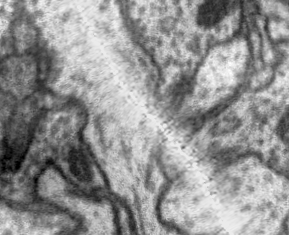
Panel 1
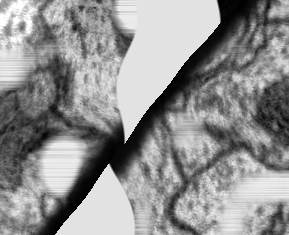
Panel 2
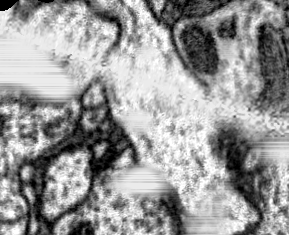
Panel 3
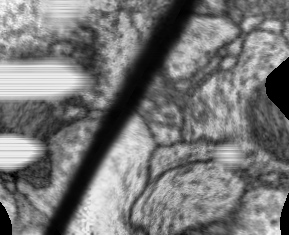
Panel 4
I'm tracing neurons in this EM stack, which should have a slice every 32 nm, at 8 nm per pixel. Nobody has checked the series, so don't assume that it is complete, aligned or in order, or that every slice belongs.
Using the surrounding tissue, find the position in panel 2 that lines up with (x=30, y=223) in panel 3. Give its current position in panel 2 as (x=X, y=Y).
(x=266, y=9)

